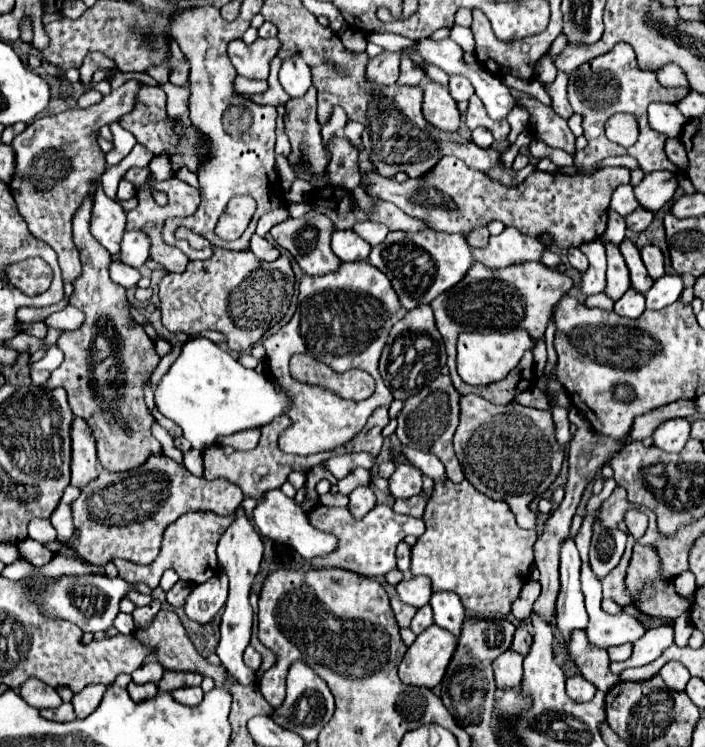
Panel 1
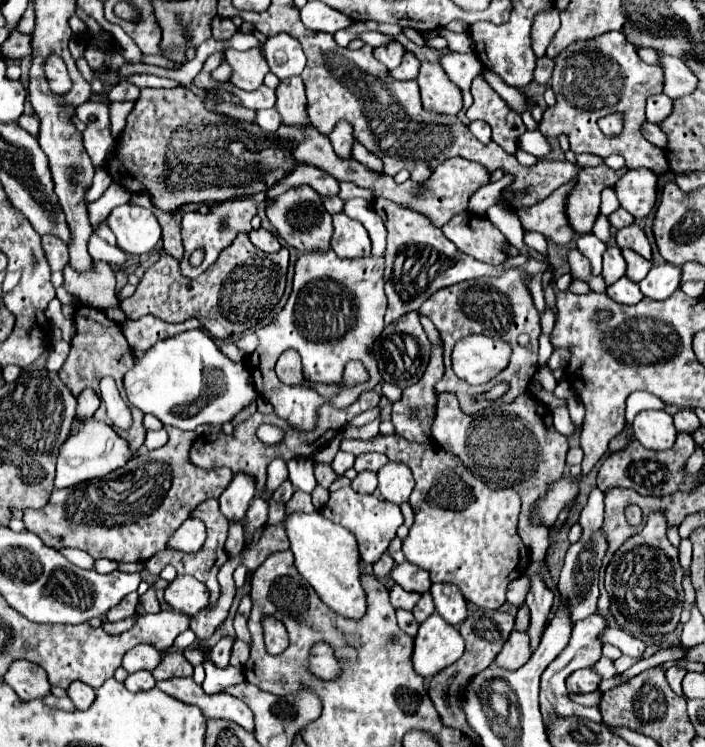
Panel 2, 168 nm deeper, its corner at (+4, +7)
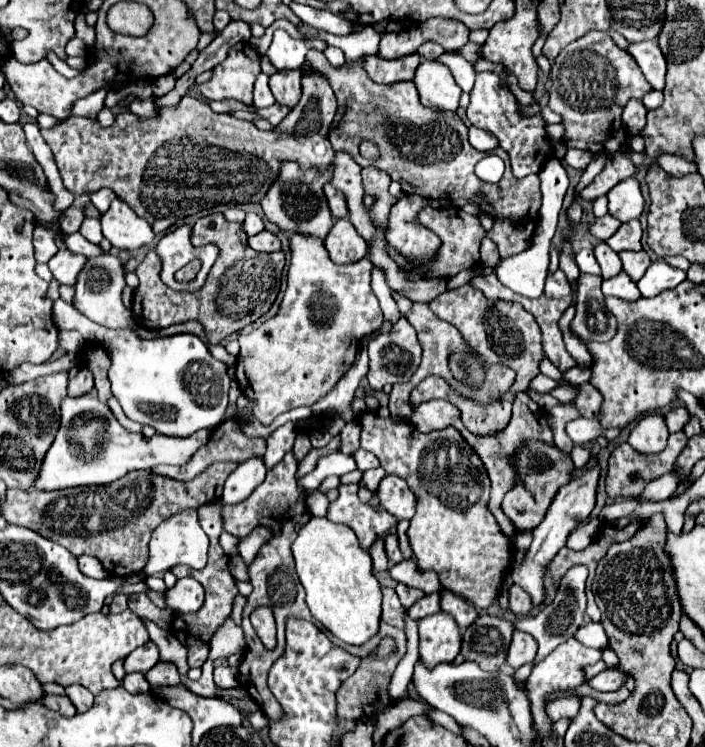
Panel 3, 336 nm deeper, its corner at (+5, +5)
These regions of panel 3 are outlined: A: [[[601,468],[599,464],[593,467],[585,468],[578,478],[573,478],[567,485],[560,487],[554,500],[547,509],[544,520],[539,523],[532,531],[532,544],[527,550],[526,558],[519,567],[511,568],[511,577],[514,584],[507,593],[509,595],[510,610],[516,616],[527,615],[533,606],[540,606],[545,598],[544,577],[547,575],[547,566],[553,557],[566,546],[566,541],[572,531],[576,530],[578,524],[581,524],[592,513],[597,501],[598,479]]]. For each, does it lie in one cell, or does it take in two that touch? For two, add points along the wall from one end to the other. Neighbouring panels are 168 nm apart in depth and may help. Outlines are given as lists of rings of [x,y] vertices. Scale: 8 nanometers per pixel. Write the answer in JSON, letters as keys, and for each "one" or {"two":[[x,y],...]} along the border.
{"A":{"two":[[514,584],[516,583],[529,595],[533,605]]}}

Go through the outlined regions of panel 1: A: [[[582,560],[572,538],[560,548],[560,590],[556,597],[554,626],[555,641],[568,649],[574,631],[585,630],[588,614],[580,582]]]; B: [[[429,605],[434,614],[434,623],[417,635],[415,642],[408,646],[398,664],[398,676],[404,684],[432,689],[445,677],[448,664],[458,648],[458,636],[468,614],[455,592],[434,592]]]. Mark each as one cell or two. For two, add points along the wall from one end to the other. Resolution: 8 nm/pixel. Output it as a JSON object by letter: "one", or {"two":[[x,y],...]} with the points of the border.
{"A":"one","B":{"two":[[434,623],[444,627],[457,637]]}}

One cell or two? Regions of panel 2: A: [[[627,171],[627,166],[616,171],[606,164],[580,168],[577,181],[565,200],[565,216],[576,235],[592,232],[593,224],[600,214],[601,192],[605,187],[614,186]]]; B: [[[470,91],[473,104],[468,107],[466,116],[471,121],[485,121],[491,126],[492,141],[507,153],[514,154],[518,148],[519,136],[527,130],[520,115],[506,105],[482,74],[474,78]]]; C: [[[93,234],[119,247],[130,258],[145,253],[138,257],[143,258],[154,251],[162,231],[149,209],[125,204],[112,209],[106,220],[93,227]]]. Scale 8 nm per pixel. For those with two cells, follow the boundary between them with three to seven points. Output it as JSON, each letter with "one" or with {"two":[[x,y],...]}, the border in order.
{"A":"one","B":"one","C":{"two":[[106,220],[107,227],[114,235],[116,245]]}}

